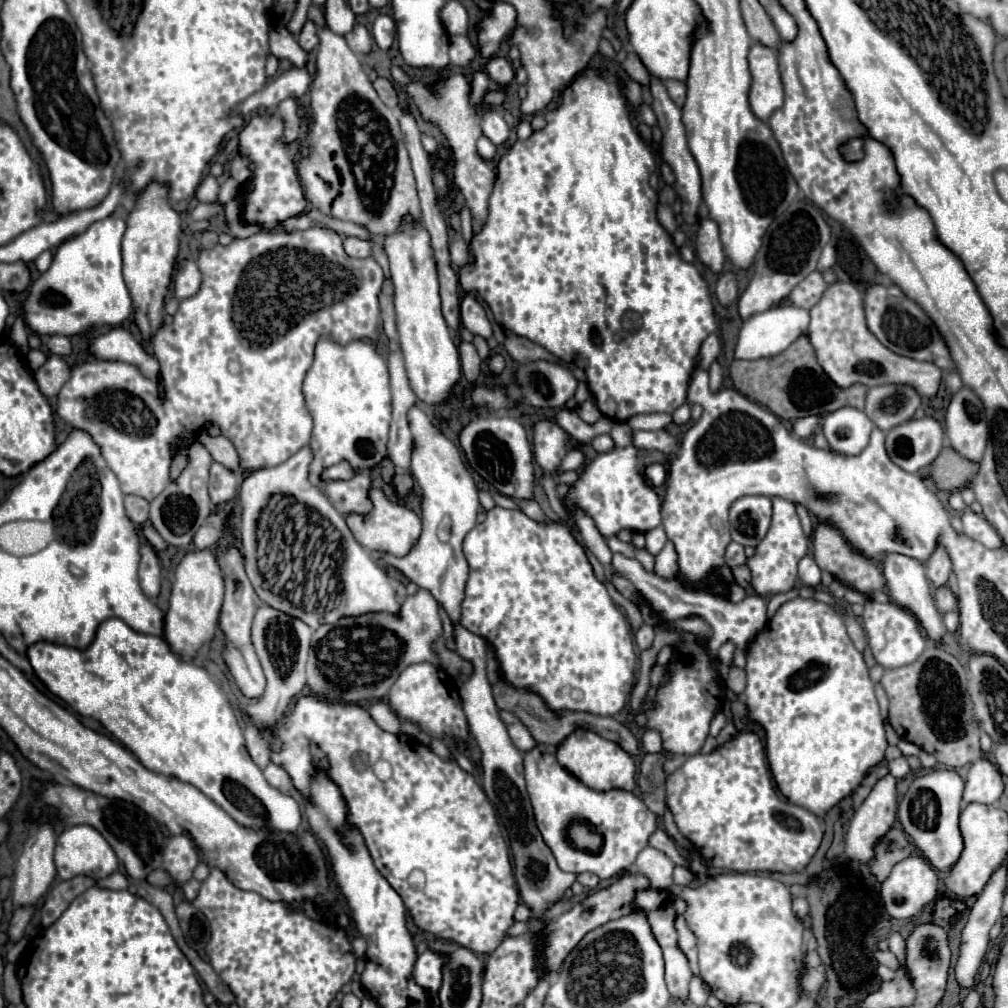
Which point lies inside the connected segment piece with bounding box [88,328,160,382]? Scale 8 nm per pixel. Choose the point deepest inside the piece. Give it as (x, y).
(120, 344)

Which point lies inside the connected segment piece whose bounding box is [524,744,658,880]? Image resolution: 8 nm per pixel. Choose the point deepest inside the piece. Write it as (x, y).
(558, 798)

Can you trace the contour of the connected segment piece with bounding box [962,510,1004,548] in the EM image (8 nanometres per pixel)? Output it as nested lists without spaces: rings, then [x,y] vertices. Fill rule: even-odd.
[[[964,510],[962,514],[962,524],[964,524],[964,534],[968,534],[970,538],[982,542],[986,548],[1000,548],[1004,542],[998,536],[998,532],[994,530],[994,526],[990,526],[990,522],[986,522],[984,516],[972,512],[972,510]]]

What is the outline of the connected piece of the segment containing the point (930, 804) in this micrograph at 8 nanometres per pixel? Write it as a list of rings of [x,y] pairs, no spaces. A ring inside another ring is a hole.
[[[934,770],[916,778],[898,806],[898,820],[904,832],[914,840],[924,858],[938,870],[950,870],[964,848],[958,828],[964,780],[956,770]]]

